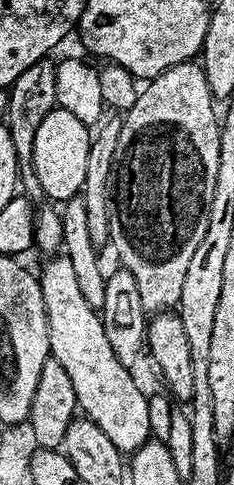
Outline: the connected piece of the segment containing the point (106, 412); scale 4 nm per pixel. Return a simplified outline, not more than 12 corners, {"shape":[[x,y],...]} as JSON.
{"shape":[[73,262],[38,277],[51,356],[119,452],[152,439],[148,393],[113,354]]}

